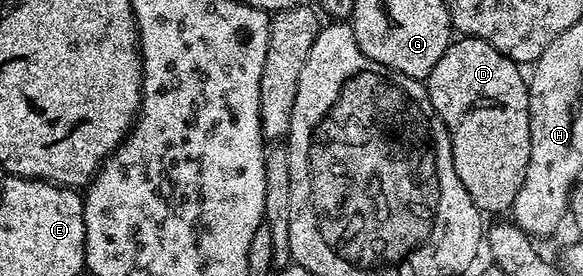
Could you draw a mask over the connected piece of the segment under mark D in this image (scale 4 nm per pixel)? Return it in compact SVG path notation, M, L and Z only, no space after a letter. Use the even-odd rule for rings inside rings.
M460 36L453 39L438 58L426 81L432 112L444 123L452 139L452 168L461 186L468 191L467 199L488 212L504 212L513 207L515 196L526 176L527 163L530 162L528 80L525 73L523 76L520 72L523 72L521 65L494 50L490 42L473 36Z

